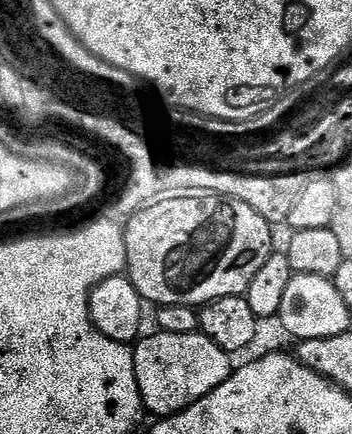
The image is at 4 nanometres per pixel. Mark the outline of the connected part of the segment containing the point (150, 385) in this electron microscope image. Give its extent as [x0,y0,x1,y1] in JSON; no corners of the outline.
[133,332,232,416]

